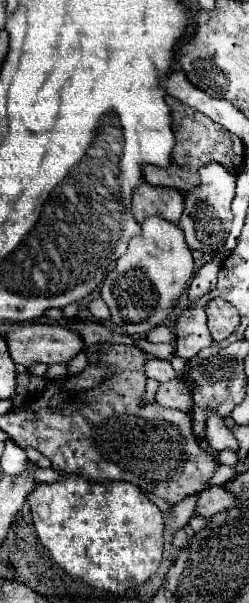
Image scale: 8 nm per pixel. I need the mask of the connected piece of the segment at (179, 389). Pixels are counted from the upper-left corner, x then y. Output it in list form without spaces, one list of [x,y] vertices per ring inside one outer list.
[[[173,379],[167,383],[161,383],[155,401],[163,407],[169,409],[179,409],[179,411],[193,411],[193,391],[183,385],[183,379]]]

